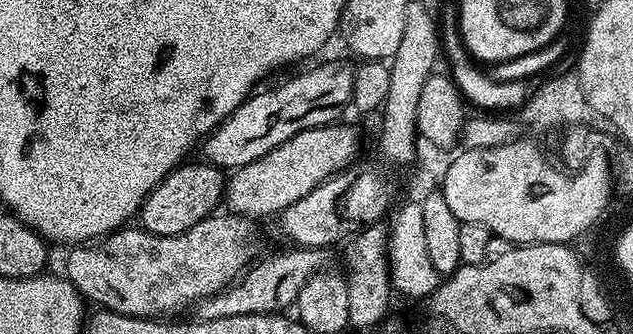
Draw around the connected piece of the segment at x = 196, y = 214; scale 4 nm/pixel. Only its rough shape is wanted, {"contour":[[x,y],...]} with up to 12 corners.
{"contour":[[182,163],[141,204],[146,233],[179,235],[222,204],[226,174]]}

